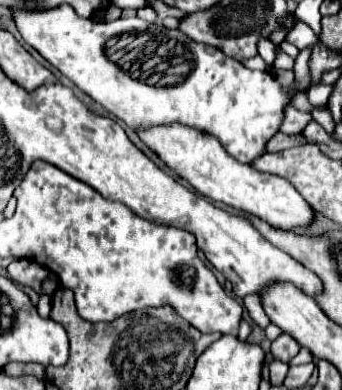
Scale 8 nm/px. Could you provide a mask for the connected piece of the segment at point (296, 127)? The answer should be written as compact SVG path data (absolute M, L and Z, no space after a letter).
M287 106L287 118L281 126L281 132L283 134L303 134L309 122L313 122L313 116L309 112L299 112L295 106Z

